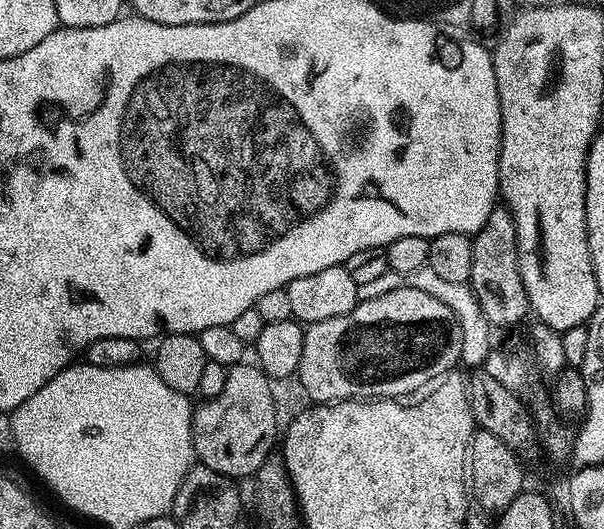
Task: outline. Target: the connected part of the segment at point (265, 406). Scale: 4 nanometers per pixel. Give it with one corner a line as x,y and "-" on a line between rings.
242,362
228,367
225,390
221,390
221,394
204,399
203,405
200,408
198,405
191,414
191,441
198,463
228,478
254,477
256,470
272,455
274,448
271,447
274,444
276,447
277,437
281,432
281,425
275,417
275,402
271,393
272,379
263,372
258,363
250,363

